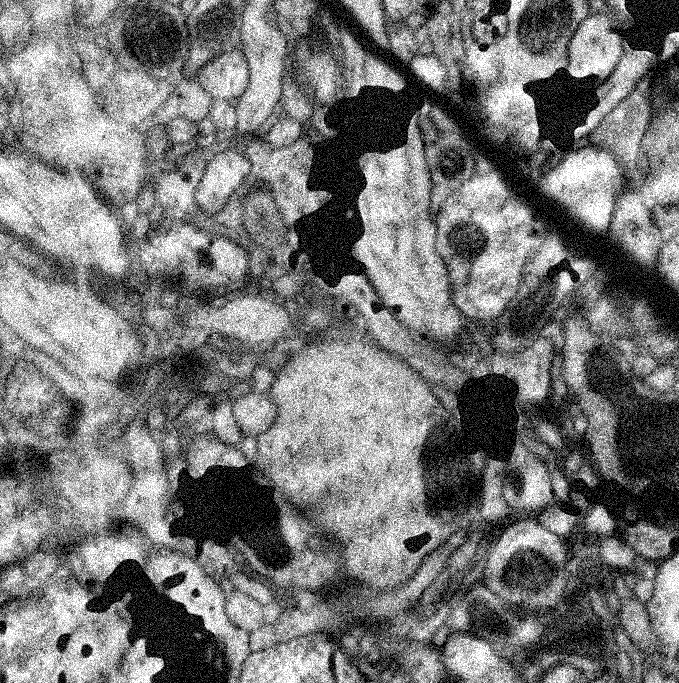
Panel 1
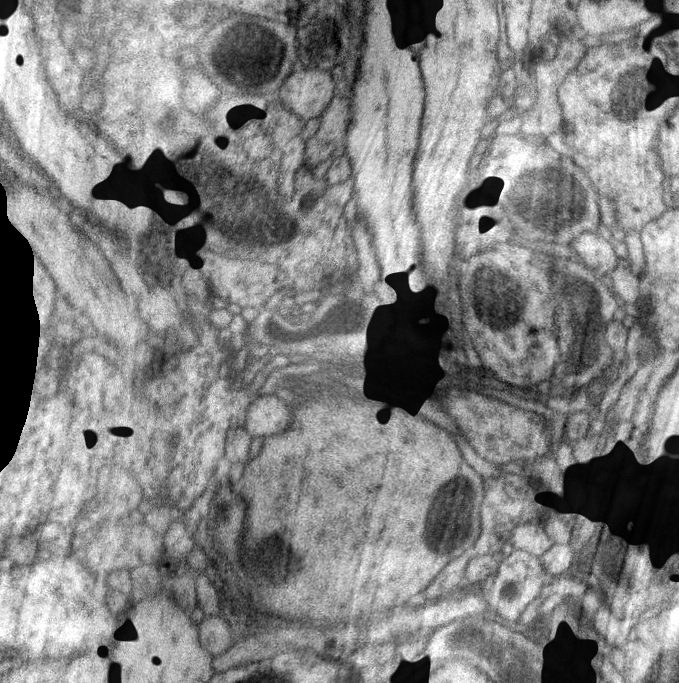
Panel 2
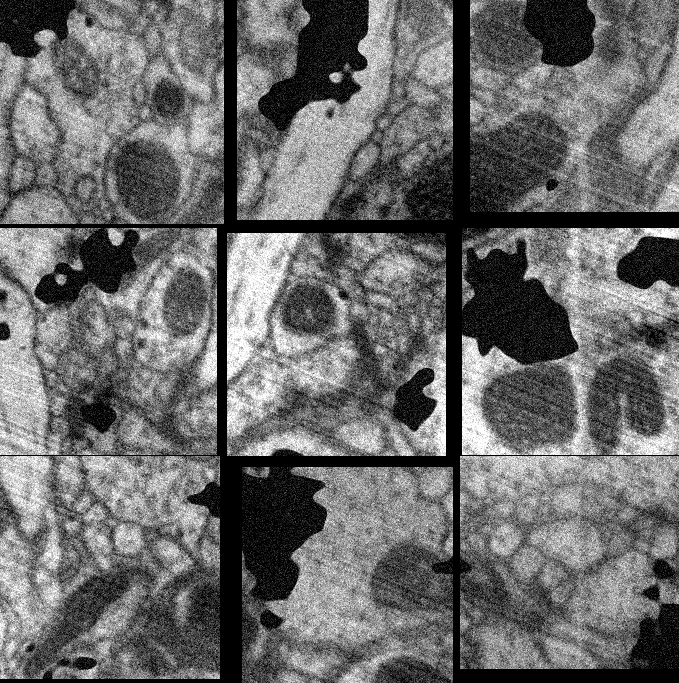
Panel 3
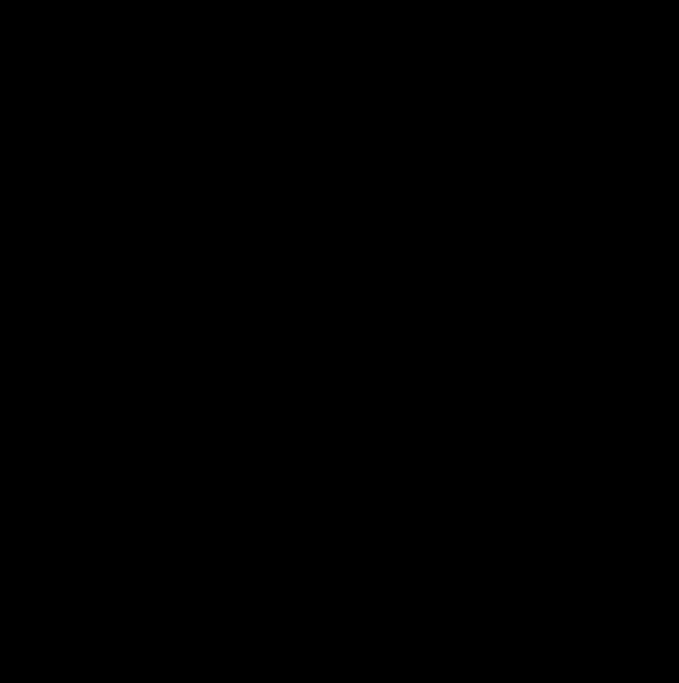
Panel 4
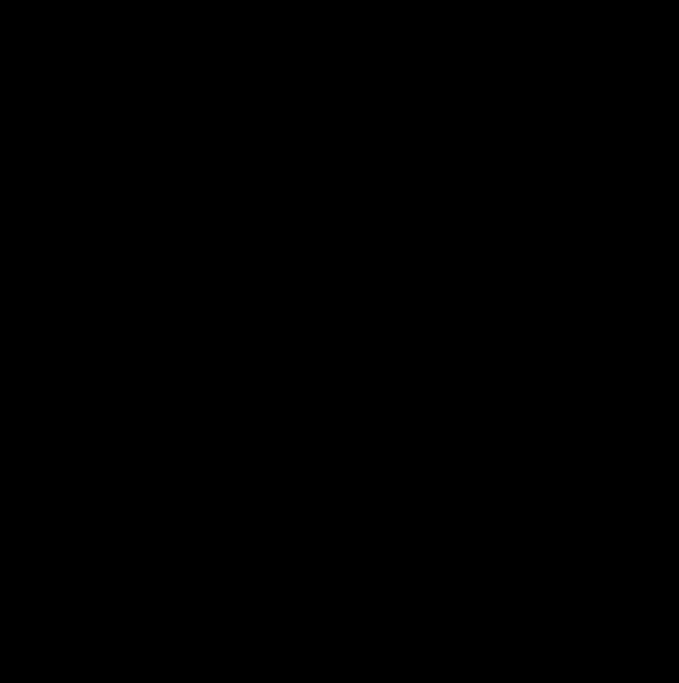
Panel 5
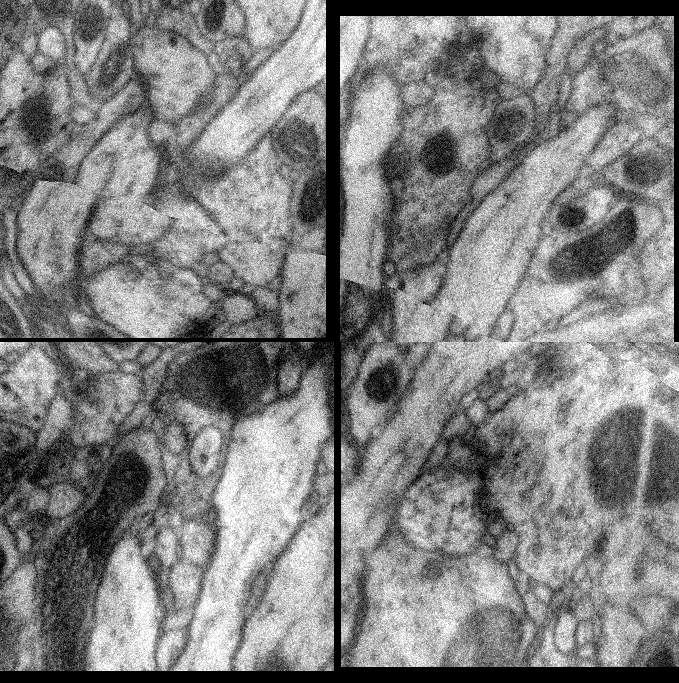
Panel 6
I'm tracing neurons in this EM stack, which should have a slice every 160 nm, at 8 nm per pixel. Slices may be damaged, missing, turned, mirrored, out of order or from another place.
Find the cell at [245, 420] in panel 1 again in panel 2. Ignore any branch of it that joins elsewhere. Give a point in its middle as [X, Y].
[268, 415]

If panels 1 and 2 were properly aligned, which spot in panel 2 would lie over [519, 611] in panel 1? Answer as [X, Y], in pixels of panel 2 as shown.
[500, 637]

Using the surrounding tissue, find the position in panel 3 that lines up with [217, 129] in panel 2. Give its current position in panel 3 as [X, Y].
[516, 101]

